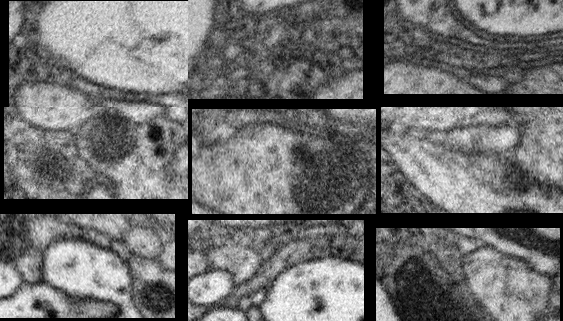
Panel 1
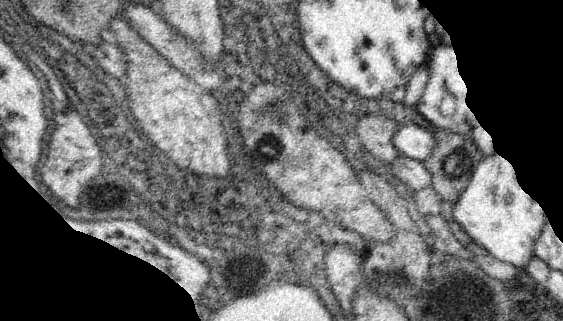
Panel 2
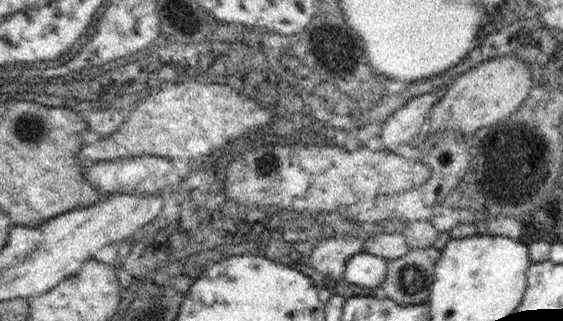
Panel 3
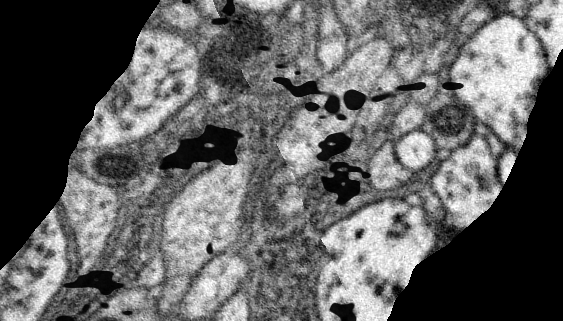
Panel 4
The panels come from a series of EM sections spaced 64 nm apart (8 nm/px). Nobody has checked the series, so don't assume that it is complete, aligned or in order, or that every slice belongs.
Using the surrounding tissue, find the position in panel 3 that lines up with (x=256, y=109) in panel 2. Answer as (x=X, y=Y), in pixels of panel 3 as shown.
(x=231, y=179)

